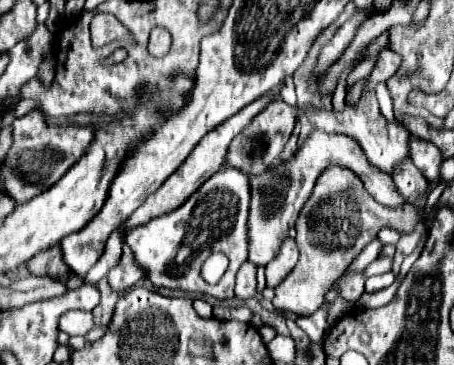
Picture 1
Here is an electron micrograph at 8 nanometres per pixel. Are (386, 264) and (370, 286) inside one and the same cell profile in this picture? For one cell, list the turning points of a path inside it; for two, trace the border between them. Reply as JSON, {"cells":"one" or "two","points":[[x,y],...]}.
{"cells":"two","points":[[366,279],[369,279],[373,276],[379,276],[379,274],[385,274],[385,272],[392,271]]}

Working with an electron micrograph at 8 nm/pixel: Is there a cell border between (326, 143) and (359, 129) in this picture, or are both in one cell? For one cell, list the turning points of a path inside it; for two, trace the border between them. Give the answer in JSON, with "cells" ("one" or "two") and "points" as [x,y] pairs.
{"cells":"two","points":[[323,132],[353,137],[354,141],[361,145],[365,156],[371,164],[382,170],[382,173],[392,175]]}

